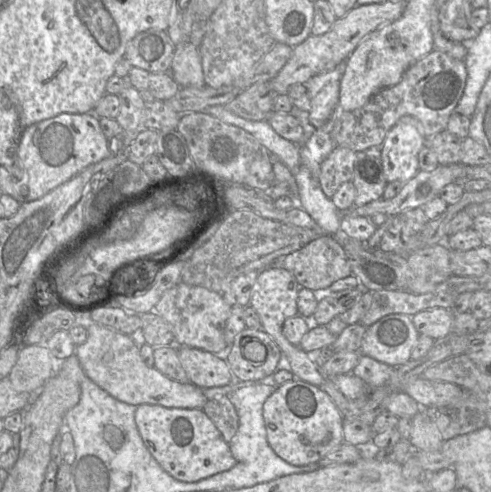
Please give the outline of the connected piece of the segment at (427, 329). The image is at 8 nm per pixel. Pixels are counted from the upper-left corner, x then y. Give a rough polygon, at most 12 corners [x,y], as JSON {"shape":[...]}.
{"shape":[[433,307],[412,321],[420,335],[436,340],[452,332],[454,313]]}

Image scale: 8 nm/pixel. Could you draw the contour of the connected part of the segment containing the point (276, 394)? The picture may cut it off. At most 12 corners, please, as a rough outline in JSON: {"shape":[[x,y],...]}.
{"shape":[[297,378],[264,402],[269,446],[293,466],[344,441],[344,419]]}

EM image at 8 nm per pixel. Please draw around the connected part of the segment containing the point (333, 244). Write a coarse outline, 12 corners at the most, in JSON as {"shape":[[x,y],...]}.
{"shape":[[323,234],[283,257],[303,288],[352,275],[336,237]]}

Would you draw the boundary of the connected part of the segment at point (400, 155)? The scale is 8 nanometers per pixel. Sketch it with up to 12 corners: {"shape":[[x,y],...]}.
{"shape":[[403,116],[382,143],[388,183],[406,183],[426,144],[422,124]]}

